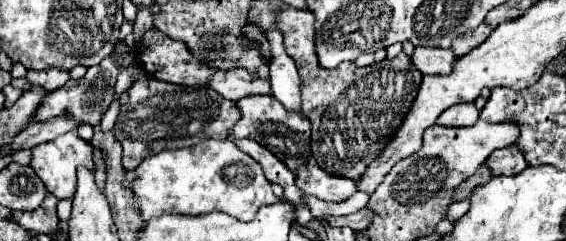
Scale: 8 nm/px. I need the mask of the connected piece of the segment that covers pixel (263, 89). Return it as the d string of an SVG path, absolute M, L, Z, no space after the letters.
M241 68L229 70L229 72L217 72L211 80L209 86L217 90L223 98L227 100L241 100L245 96L255 96L255 94L271 94L271 84L269 80L261 80L251 72L245 72Z

